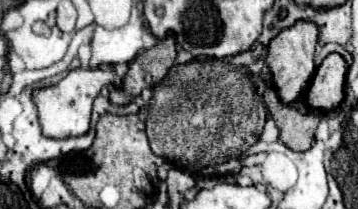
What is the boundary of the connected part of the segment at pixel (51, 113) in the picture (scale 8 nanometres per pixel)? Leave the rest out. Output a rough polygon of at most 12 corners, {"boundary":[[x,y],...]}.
{"boundary":[[75,68],[33,92],[43,134],[87,134],[93,100],[117,74]]}

